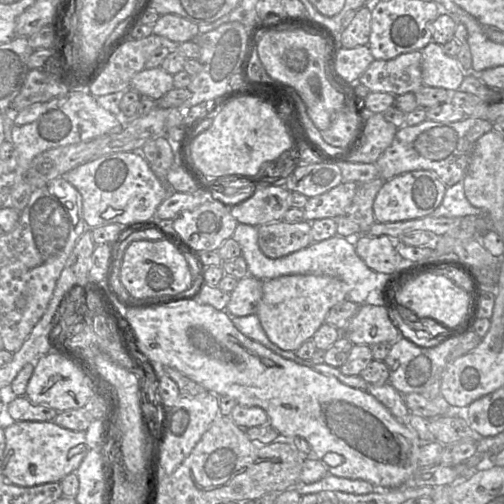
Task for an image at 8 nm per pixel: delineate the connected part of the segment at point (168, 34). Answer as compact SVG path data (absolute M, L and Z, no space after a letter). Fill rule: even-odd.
M176 14L160 15L153 24L153 34L163 37L169 45L191 41L199 34L198 25Z

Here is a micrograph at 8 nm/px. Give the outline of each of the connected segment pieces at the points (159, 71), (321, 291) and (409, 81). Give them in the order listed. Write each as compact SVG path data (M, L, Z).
M155 67L144 68L135 74L129 89L133 89L140 95L148 96L153 100L158 100L173 88L173 75L164 71L161 67Z
M286 275L262 281L262 299L257 310L261 326L271 342L282 350L292 352L297 351L304 342L313 337L324 324L329 310L336 304L345 301L349 292L346 283L326 275Z
M422 51L401 54L390 60L375 59L358 82L370 92L396 96L415 93L423 86Z

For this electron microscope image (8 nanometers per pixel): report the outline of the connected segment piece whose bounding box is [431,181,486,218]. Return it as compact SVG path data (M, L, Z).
M463 181L447 187L441 204L431 214L434 218L457 218L476 215L486 215L486 212L469 203L464 193Z

